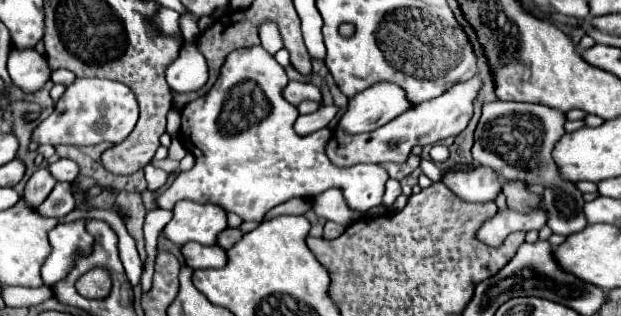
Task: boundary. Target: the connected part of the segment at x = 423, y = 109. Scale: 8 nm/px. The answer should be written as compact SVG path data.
M475 75L465 83L455 83L441 97L411 107L403 115L391 119L371 133L347 135L343 131L335 131L327 143L327 155L337 167L353 167L359 163L405 163L415 145L429 145L445 137L459 135L473 117L473 101L481 87L481 77Z

